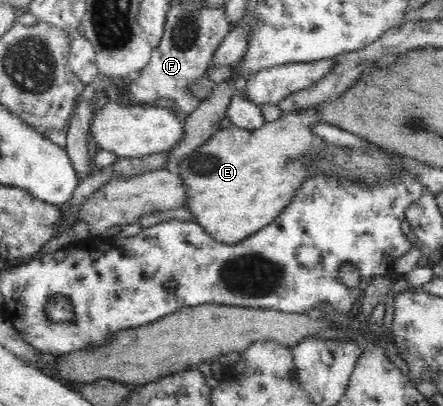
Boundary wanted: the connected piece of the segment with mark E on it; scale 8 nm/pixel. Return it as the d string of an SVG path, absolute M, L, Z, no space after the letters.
M309 108L285 113L258 129L245 130L232 125L229 129L217 131L213 138L201 145L174 169L188 188L185 209L193 213L197 223L210 236L224 244L241 242L241 239L270 226L283 214L285 206L292 202L302 182L309 177L317 176L317 166L320 166L321 162L329 162L329 158L335 158L337 154L353 152L353 148L330 144L319 136L314 131L314 126L321 122L320 113L317 113L316 109Z

